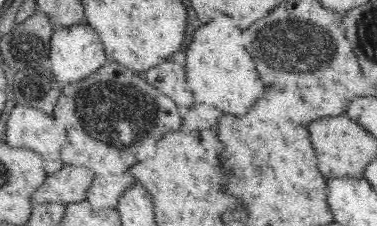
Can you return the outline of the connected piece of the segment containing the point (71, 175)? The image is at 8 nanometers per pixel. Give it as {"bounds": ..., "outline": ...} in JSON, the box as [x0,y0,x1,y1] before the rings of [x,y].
{"bounds":[42,165,93,204],"outline":[[[64,165],[54,174],[47,175],[46,186],[42,188],[42,200],[74,204],[86,200],[86,190],[92,184],[93,172],[87,167]]]}

